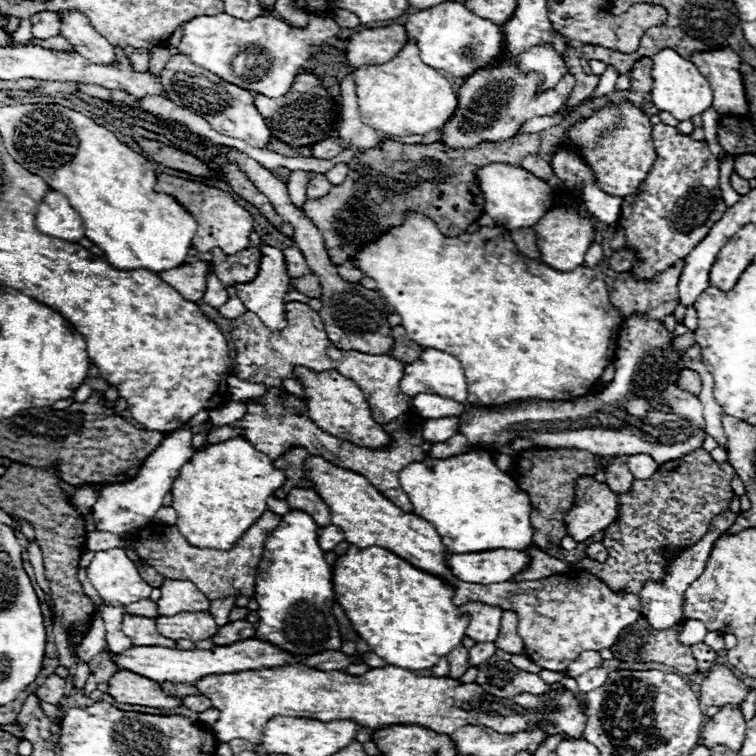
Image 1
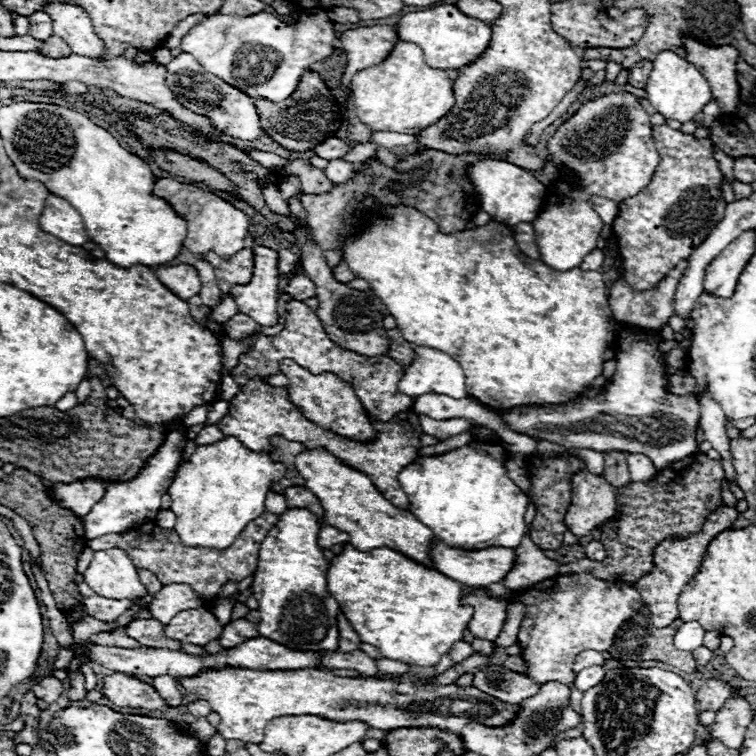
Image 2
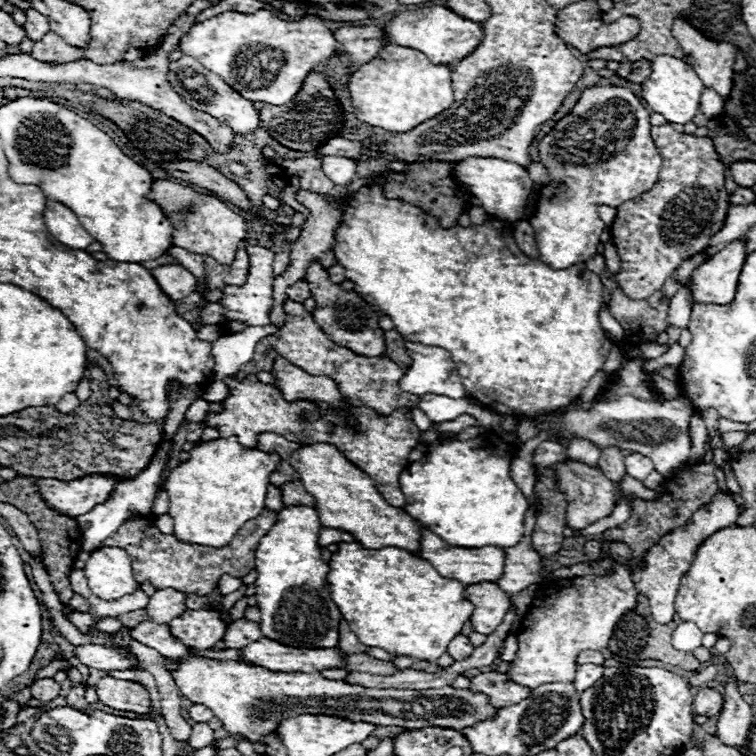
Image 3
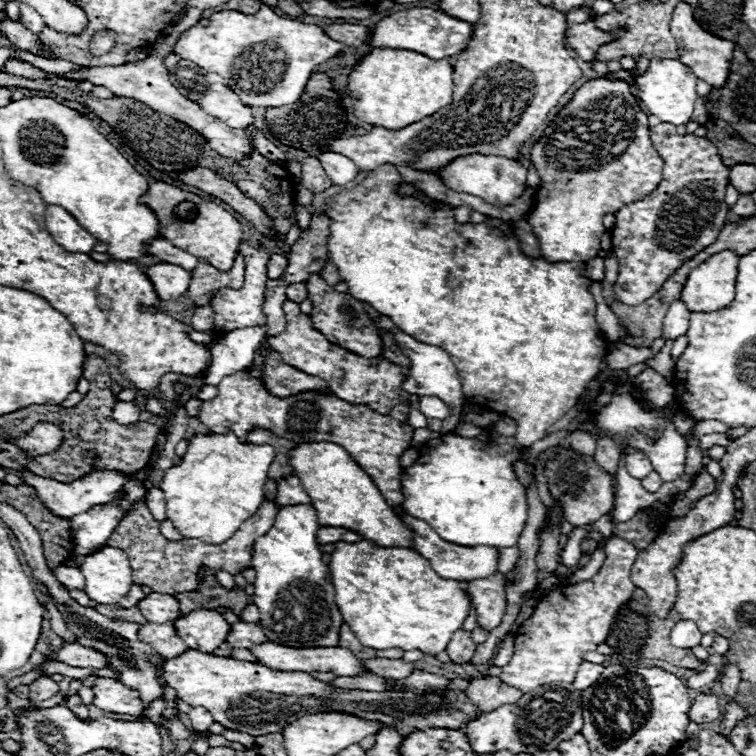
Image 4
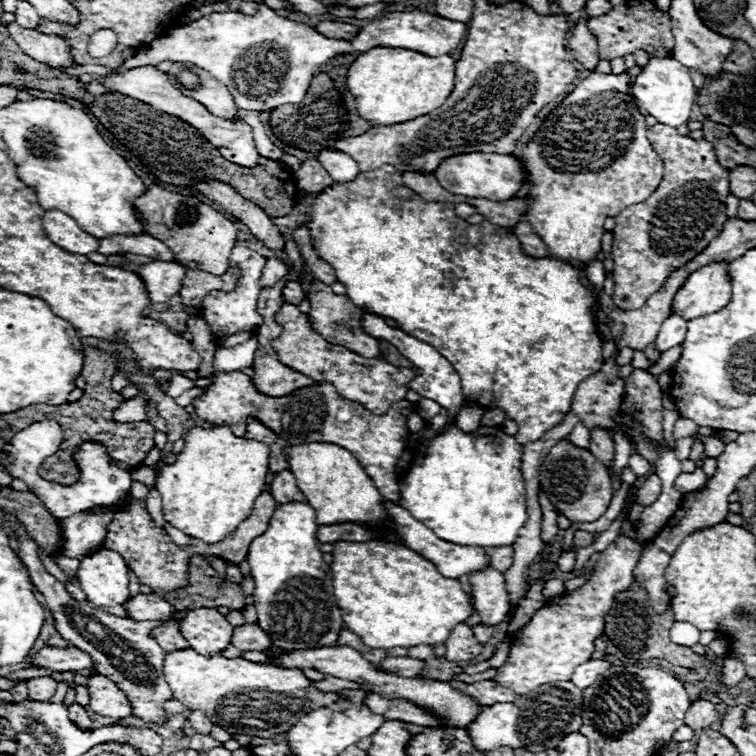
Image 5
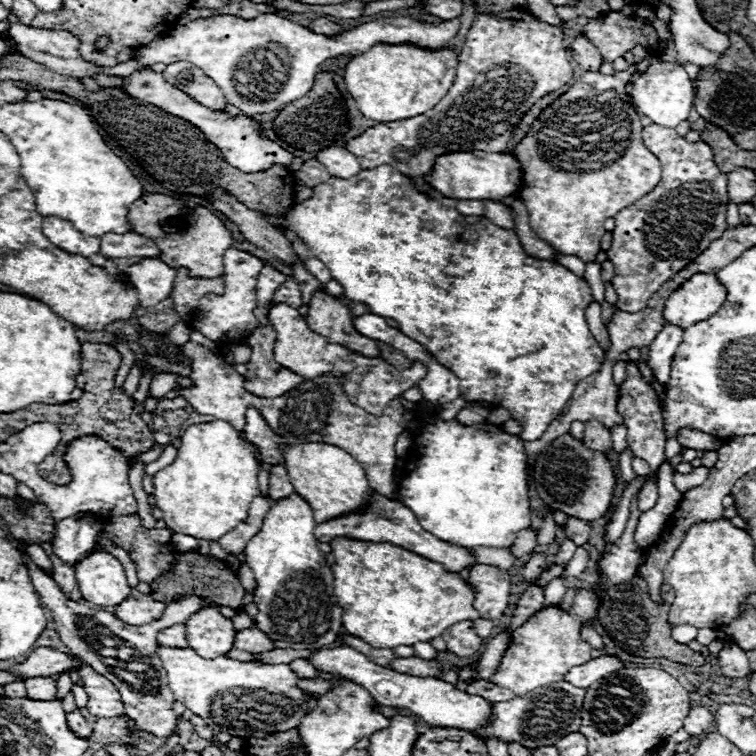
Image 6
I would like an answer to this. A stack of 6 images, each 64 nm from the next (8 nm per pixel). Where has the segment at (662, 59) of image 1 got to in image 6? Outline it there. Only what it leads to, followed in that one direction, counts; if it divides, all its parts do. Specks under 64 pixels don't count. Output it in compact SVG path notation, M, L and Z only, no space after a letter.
M654 58L648 70L636 76L628 94L632 96L634 106L642 116L648 116L654 124L668 128L676 128L682 120L688 118L688 112L694 106L694 96L696 96L694 82L688 78L684 66L678 62L664 62L660 58Z

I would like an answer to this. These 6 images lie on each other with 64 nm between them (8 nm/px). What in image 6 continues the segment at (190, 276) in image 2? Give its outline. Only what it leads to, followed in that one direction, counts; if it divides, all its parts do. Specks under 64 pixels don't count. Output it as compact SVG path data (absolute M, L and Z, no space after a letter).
M144 258L142 262L132 264L124 274L128 276L128 282L136 288L140 296L140 306L148 308L170 296L178 268L166 266L166 262L160 262L158 258Z

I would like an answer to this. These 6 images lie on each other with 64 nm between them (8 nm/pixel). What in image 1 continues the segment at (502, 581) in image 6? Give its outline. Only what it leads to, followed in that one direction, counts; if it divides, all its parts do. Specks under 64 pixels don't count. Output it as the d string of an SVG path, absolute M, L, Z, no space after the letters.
M468 602L460 610L470 616L470 626L466 630L468 638L474 642L494 642L498 638L502 618L502 610L498 606Z

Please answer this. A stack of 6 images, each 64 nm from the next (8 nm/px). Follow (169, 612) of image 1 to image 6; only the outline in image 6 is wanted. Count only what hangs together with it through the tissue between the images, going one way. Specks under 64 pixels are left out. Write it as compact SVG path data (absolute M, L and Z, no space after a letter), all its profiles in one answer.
M132 590L130 598L126 598L126 602L118 606L116 616L132 626L142 626L146 622L162 618L164 610L166 610L164 602L154 600L150 594L140 594L138 590Z

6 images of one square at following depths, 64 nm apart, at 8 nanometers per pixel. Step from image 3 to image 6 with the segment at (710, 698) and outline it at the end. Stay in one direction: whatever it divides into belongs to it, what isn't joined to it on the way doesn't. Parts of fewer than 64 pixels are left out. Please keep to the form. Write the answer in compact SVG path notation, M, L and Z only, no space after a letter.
M696 706L690 710L690 714L686 716L686 722L684 722L684 730L696 738L696 736L702 736L710 726L714 724L714 712L710 712L706 706Z

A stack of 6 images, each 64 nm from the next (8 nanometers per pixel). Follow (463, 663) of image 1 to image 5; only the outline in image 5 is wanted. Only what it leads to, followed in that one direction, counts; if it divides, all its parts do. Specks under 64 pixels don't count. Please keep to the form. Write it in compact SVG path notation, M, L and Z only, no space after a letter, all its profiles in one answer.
M462 622L456 626L446 640L446 658L450 662L468 662L476 658L482 650L482 644L476 642L474 634L468 634L468 626Z

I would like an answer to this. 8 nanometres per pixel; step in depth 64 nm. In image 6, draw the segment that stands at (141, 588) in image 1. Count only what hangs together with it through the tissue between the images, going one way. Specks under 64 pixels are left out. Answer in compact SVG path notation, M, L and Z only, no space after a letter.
M102 550L76 564L76 580L82 598L96 606L118 606L130 596L130 586L120 560Z

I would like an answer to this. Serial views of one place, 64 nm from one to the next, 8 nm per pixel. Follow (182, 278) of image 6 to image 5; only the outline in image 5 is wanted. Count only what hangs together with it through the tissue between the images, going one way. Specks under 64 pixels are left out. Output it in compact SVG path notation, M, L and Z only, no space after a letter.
M186 268L186 278L180 288L182 304L188 308L200 308L202 298L212 290L234 290L240 280L240 270L230 268L222 276L214 276L210 272L204 272L200 268Z

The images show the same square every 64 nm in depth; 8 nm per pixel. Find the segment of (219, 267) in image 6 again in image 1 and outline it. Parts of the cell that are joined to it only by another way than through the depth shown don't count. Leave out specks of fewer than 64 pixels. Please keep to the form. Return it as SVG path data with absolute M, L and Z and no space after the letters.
M158 174L158 182L156 182L154 190L174 196L196 218L198 230L192 238L194 250L210 252L212 248L222 248L226 254L236 254L236 252L248 248L254 218L246 208L236 204L236 200L228 192L224 192L216 186L210 186L210 184L204 184L204 182L184 180L184 178L170 176L170 174Z

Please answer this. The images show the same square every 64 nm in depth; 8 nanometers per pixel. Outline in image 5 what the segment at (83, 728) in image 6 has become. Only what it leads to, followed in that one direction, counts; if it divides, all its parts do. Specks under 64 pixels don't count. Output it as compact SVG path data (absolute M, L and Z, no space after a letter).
M74 702L68 706L68 712L70 712L70 720L74 720L80 728L92 728L92 720L90 720L88 710L84 706Z

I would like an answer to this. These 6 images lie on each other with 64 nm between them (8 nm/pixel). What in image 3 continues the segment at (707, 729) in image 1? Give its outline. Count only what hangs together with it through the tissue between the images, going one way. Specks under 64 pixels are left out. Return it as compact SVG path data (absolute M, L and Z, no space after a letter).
M726 684L724 686L724 710L718 714L718 724L716 724L716 736L728 744L738 748L746 734L748 728L752 726L752 708L748 702L744 702L742 694L738 694L736 684Z

